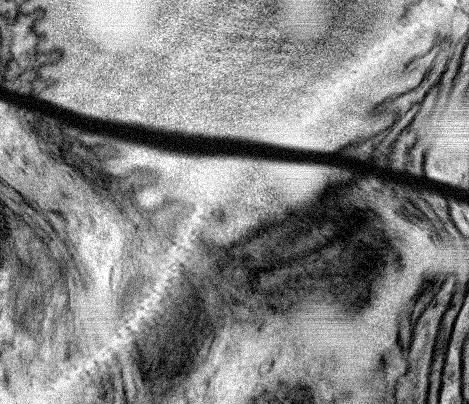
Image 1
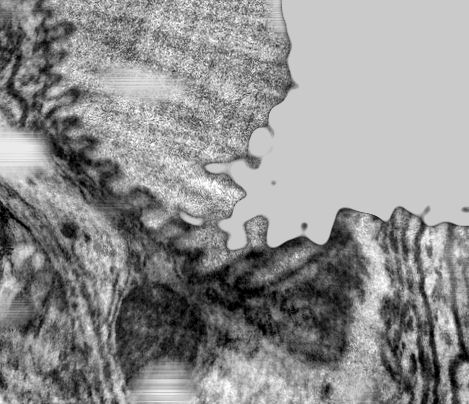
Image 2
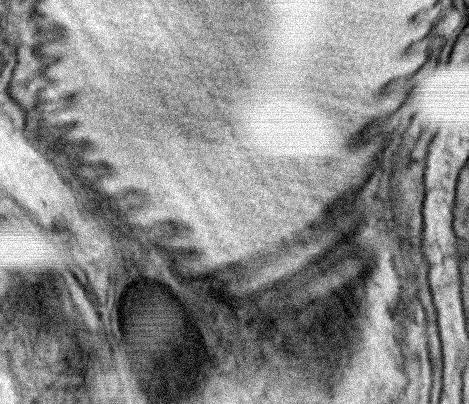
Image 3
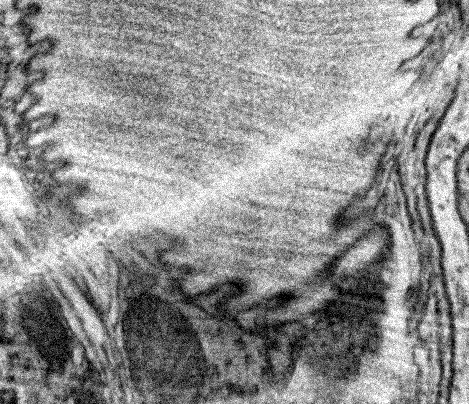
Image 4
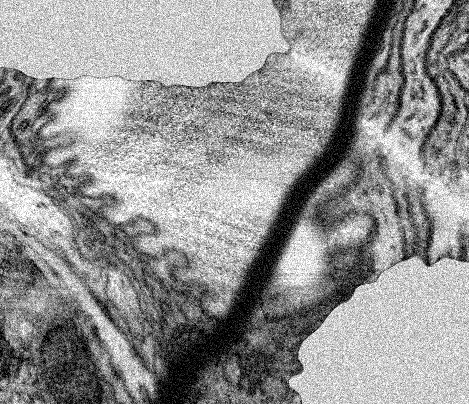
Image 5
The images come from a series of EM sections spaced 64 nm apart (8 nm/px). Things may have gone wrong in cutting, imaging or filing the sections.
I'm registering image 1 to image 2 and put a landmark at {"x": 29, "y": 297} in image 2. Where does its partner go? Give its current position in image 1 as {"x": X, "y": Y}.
{"x": 32, "y": 287}

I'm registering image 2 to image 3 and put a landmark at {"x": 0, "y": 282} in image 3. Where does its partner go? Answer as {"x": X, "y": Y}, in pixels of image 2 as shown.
{"x": 8, "y": 296}

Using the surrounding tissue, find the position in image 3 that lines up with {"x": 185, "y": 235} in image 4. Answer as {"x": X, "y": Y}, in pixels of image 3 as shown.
{"x": 176, "y": 221}

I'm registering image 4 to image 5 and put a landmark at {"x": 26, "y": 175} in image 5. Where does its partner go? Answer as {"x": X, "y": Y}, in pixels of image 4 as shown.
{"x": 3, "y": 154}

